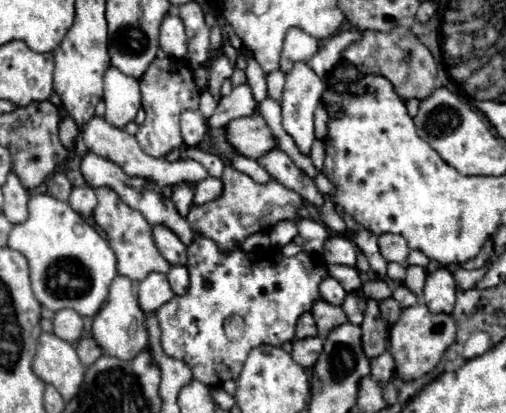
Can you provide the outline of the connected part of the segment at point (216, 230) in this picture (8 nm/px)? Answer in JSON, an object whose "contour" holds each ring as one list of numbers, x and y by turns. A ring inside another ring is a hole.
{"contour":[[232,166,224,168,220,180,224,184,222,194,216,200,206,202,202,206,192,204,188,216,190,216,190,226,198,234,214,240,222,252,236,250,238,246,242,246,242,242,248,236,260,230,266,232,280,220,292,220,292,222,298,220,298,208,302,206,304,200,294,190,282,186,278,180,270,178,266,184,258,184,248,174,242,174]]}

